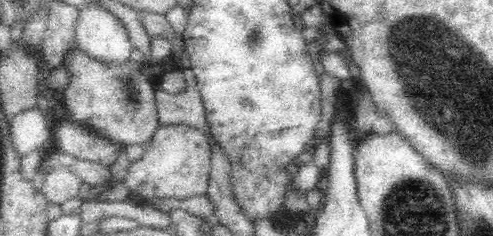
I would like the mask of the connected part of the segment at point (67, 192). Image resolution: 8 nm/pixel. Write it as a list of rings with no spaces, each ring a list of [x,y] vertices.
[[[58,162],[50,165],[50,171],[42,186],[49,195],[49,202],[61,205],[68,199],[77,198],[81,193],[81,185],[80,178],[66,164]]]

